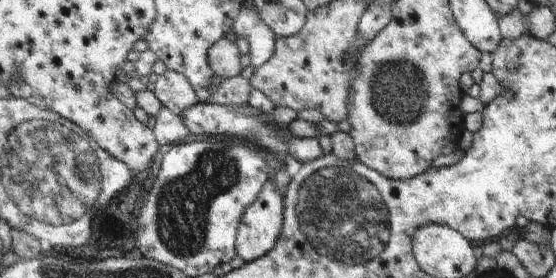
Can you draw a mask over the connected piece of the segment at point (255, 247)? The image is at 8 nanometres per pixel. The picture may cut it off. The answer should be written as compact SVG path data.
M272 174L256 200L243 212L236 235L237 255L246 262L262 258L277 243L283 220L283 195Z

